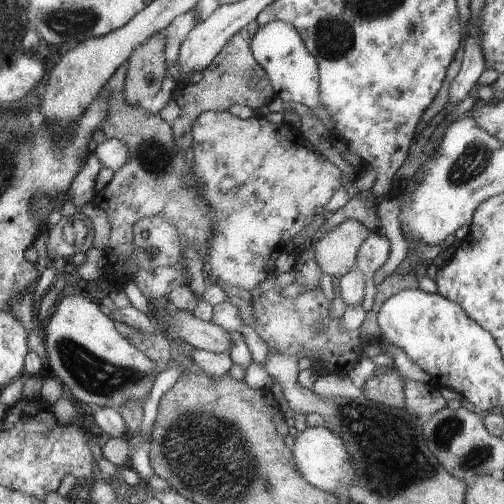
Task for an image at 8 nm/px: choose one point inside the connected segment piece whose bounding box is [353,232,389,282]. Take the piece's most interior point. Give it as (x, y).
(372, 254)

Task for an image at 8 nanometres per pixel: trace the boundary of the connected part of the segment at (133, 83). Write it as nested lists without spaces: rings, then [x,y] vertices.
[[[163,31],[149,36],[127,58],[125,86],[121,96],[129,106],[145,106],[161,89],[165,78]]]

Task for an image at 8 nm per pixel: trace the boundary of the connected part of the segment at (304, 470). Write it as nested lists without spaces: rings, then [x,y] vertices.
[[[306,427],[301,433],[295,434],[291,447],[293,460],[296,462],[296,469],[299,470],[304,480],[321,488],[326,492],[337,492],[339,488],[349,486],[349,482],[355,480],[355,468],[349,457],[348,449],[339,436],[325,430],[325,427]]]

